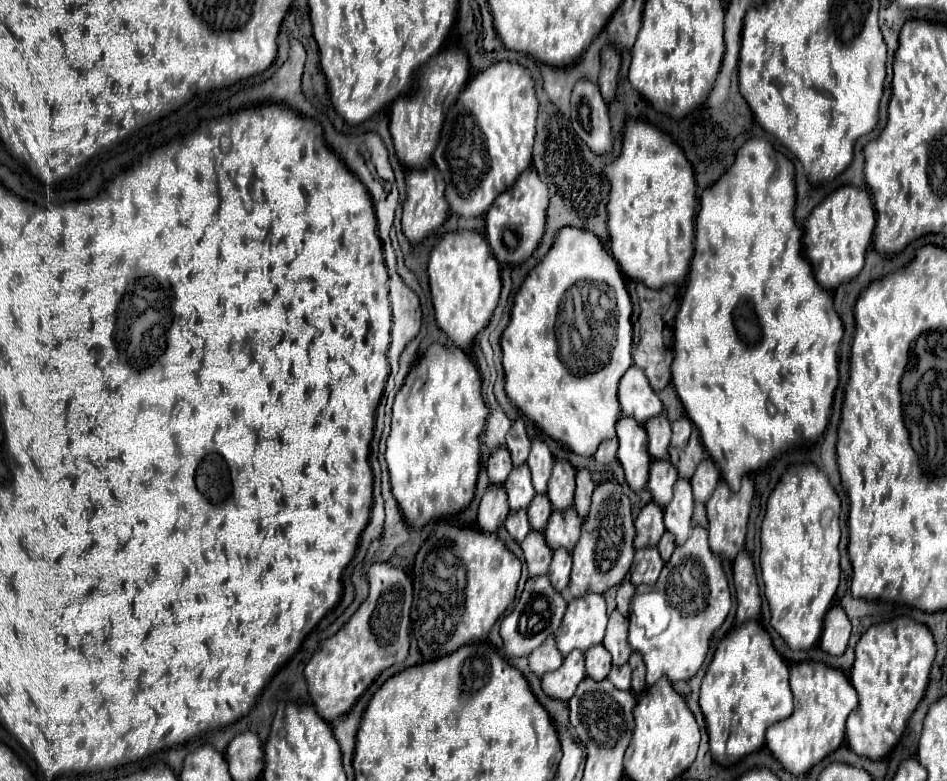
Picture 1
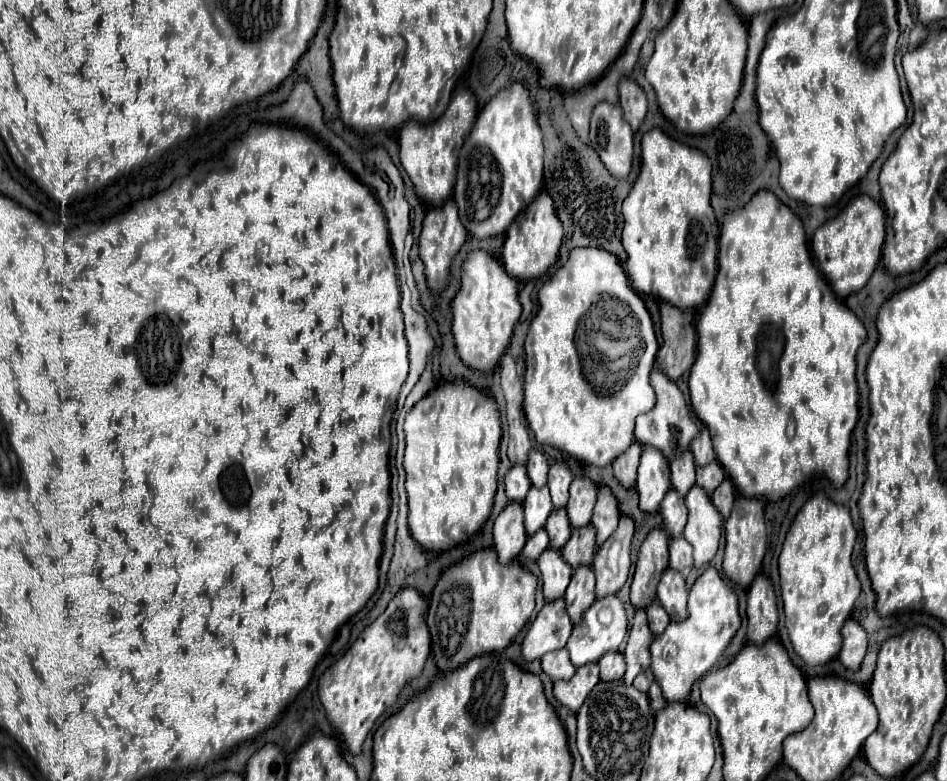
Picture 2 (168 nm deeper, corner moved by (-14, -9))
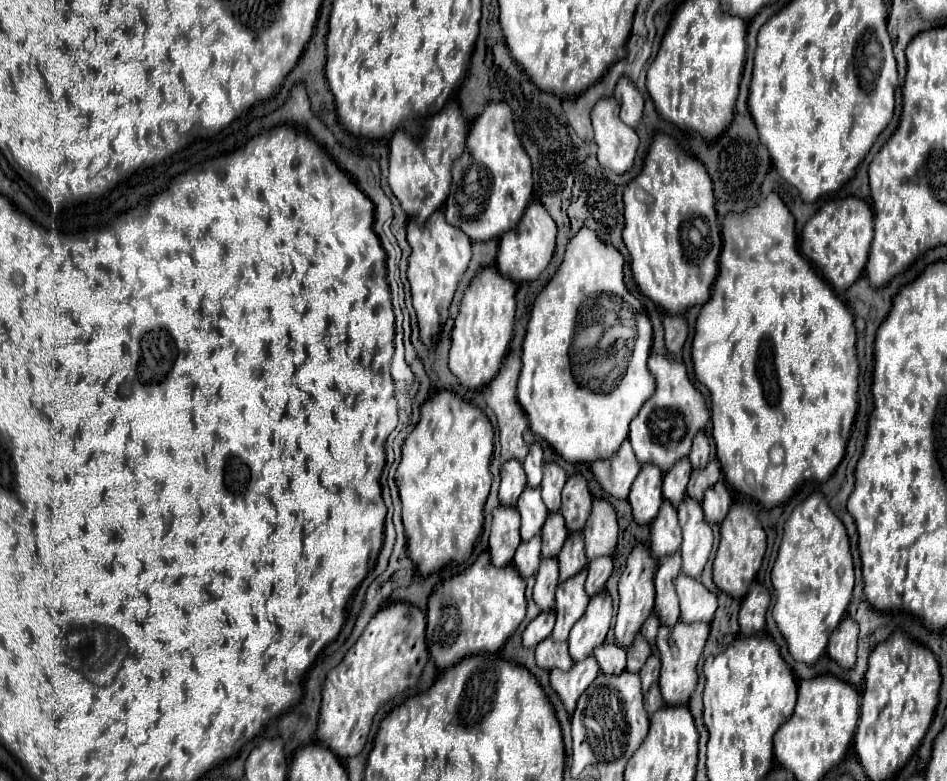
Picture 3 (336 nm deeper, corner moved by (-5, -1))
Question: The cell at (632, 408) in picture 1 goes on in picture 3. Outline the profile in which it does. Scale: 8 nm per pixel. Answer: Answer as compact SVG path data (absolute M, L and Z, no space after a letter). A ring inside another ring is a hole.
M652 354L648 358L650 372L656 378L656 394L642 406L642 410L630 422L630 442L640 464L654 464L662 472L668 472L678 460L686 458L692 448L696 432L704 430L710 420L710 404L706 392L696 380L688 376L682 362L668 360L666 356Z

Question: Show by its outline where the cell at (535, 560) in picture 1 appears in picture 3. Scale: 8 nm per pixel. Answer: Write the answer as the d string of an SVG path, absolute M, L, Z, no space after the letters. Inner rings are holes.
M544 558L540 562L540 570L536 574L534 586L534 602L542 612L550 612L554 608L554 596L558 588L558 562L554 558Z

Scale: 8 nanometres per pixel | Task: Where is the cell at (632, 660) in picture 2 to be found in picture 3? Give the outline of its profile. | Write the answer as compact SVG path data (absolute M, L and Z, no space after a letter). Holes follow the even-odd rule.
M642 636L638 640L634 640L634 646L630 646L630 650L626 650L626 652L628 652L628 666L626 666L628 672L640 672L640 668L652 654L650 644Z

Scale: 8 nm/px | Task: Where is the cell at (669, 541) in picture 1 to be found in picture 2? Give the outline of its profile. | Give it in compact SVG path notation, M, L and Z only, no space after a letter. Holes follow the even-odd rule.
M673 538L669 544L669 566L675 570L683 570L683 568L691 568L693 566L693 550L691 544L685 538Z

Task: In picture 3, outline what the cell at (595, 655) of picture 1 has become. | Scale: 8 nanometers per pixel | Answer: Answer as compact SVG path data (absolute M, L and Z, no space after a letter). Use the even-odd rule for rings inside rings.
M604 642L598 646L598 650L594 650L594 658L604 674L622 674L626 670L626 650L618 648L616 644Z

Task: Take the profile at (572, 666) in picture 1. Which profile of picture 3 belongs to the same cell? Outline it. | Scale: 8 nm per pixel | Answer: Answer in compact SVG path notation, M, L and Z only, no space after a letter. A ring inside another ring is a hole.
M590 656L582 662L574 662L574 666L568 672L564 672L560 668L550 670L550 684L556 690L556 694L562 698L568 714L572 714L576 710L578 698L594 682L598 672L600 672L600 668L598 668L598 662L594 656Z

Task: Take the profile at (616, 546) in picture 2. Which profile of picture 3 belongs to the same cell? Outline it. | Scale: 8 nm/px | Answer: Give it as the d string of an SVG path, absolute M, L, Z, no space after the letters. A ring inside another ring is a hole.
M602 556L602 558L594 558L592 562L588 562L588 578L586 578L586 594L588 596L596 596L606 588L606 580L612 574L612 558L610 556Z

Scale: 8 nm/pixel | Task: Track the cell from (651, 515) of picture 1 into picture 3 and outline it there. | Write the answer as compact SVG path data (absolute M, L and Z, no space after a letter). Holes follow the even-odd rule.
M636 546L632 554L628 556L626 570L620 578L618 590L620 590L620 608L618 608L618 618L616 618L616 642L622 648L630 648L634 638L638 636L642 624L654 610L654 574L656 574L656 560L648 554L648 546Z

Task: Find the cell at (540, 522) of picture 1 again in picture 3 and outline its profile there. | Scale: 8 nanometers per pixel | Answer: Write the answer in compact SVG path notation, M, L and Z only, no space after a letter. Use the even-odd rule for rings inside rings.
M550 514L542 528L542 558L556 558L568 538L562 514Z

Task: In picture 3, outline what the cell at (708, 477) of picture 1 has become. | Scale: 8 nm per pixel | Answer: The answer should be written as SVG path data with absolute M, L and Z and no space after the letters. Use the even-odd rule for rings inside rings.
M718 480L714 486L710 486L710 490L706 490L706 496L702 500L702 510L704 510L704 518L710 524L720 524L732 504L732 492L728 490L724 480Z

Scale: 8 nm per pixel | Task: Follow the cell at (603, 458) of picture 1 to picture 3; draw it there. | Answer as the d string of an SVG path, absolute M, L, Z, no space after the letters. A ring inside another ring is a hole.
M628 440L622 442L620 450L606 460L596 460L592 464L592 472L598 480L598 484L602 486L604 492L614 494L614 498L626 500L630 494L630 486L634 482L634 478L640 472L640 462L630 446Z

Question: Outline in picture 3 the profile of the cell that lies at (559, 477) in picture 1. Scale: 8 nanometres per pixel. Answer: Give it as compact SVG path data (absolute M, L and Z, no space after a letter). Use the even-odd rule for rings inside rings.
M580 474L568 478L562 492L562 510L560 514L566 520L568 532L580 532L592 510L592 494L588 490L586 480Z

